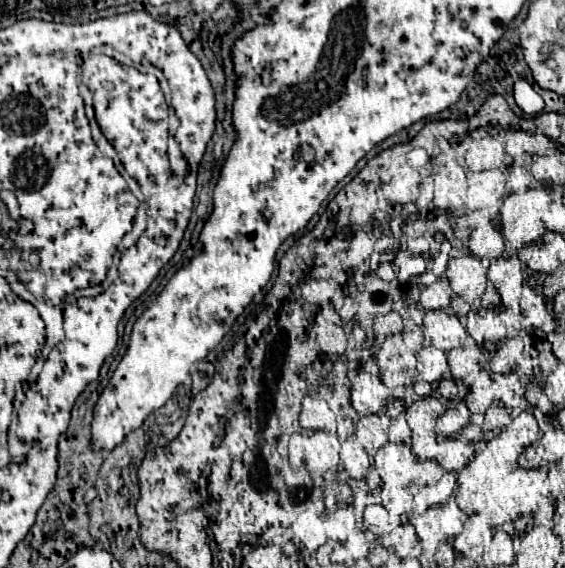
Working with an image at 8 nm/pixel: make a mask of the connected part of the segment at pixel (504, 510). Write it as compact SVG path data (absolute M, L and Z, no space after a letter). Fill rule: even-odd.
M526 410L514 417L504 431L489 440L482 450L475 453L473 460L458 475L457 481L460 486L456 491L456 502L459 508L469 516L475 513L481 515L489 527L490 525L499 527L521 515L535 513L543 501L541 487L545 483L545 477L537 469L523 469L518 466L520 452L526 448L525 412L533 414ZM474 495L477 511L475 511L475 504L464 503L464 500Z

